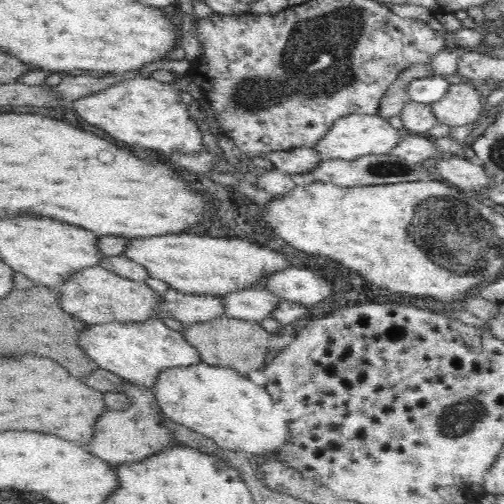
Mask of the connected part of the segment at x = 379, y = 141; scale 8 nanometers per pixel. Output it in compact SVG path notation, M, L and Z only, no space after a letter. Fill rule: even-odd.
M348 115L334 123L331 132L317 144L315 149L334 160L356 160L366 155L390 155L402 142L405 134L404 129L394 128L388 119L380 115Z

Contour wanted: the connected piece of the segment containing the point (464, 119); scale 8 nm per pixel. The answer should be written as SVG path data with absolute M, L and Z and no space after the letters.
M466 81L450 85L448 94L433 104L439 122L449 126L464 126L480 118L487 101L486 96L481 96L476 90L476 83Z

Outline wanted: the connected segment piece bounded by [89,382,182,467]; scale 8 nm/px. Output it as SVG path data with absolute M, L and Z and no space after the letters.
M128 382L124 394L132 405L127 410L108 411L103 414L103 417L97 422L97 433L92 447L89 449L91 454L118 467L146 462L152 456L170 452L172 447L182 446L169 426L170 418L167 418L161 410L154 392Z

